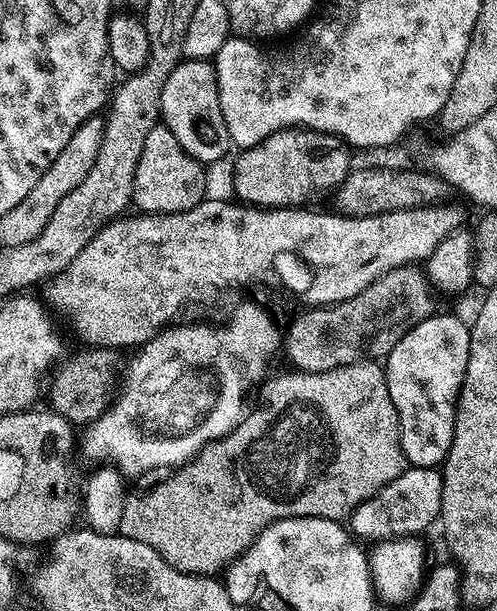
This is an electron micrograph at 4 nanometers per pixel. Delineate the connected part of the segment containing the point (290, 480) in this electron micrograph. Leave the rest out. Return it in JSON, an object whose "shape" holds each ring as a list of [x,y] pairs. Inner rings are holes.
{"shape":[[[362,360],[339,368],[331,368],[327,372],[292,373],[277,374],[274,378],[272,376],[266,377],[259,386],[261,399],[258,400],[257,407],[254,410],[252,407],[230,434],[224,434],[222,438],[216,438],[215,441],[209,442],[184,466],[176,467],[172,472],[166,473],[162,477],[165,479],[155,483],[150,490],[145,490],[142,494],[130,493],[125,500],[119,533],[125,538],[139,540],[143,544],[155,548],[155,552],[159,552],[159,556],[164,562],[171,564],[176,570],[182,570],[184,574],[213,576],[224,571],[237,555],[244,552],[247,545],[245,526],[258,525],[257,527],[264,528],[269,525],[271,520],[278,518],[329,518],[333,522],[341,522],[348,519],[349,515],[353,513],[353,509],[359,504],[363,504],[363,500],[378,494],[387,484],[391,484],[391,480],[395,480],[405,471],[407,463],[397,439],[397,413],[387,392],[384,369],[378,363],[376,366],[373,362]]]}

